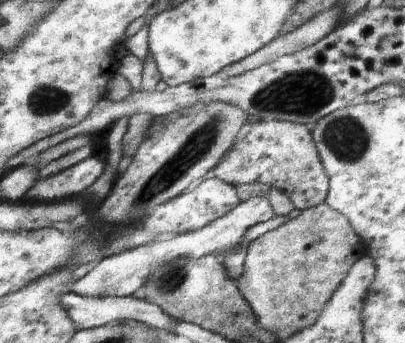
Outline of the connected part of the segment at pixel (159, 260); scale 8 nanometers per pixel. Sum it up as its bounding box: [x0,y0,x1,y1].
[70,195,275,298]

